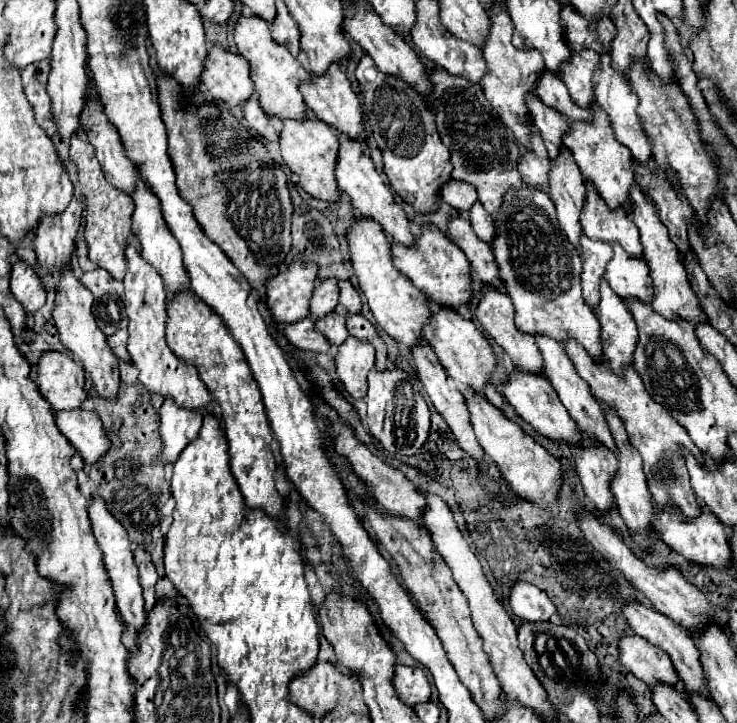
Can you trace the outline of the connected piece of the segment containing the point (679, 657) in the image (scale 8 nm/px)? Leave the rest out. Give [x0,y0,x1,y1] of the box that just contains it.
[622,599,706,691]

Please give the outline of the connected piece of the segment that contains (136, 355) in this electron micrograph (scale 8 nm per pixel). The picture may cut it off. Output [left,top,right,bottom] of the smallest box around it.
[124,247,214,415]

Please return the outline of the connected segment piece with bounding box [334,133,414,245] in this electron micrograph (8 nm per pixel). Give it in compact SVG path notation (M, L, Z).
M338 133L338 139L340 139L340 149L338 149L338 165L336 165L334 171L336 171L336 181L338 181L340 191L344 191L350 197L354 209L358 209L362 215L372 217L374 221L378 221L382 225L382 229L394 241L404 243L404 245L412 245L414 243L414 235L410 233L406 213L394 203L394 197L392 197L388 185L376 173L374 163L370 159L370 155L366 153L364 145L358 143L356 139L344 139L342 133Z

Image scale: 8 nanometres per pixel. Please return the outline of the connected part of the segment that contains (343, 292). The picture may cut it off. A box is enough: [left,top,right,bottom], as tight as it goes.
[338,281,360,313]

